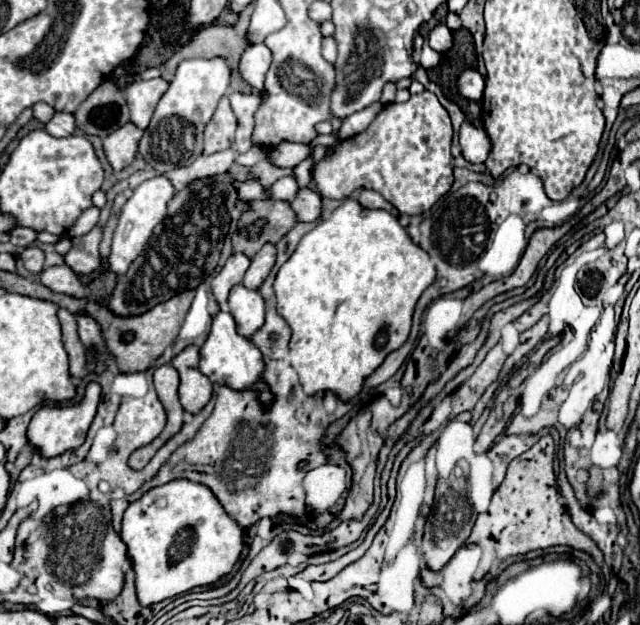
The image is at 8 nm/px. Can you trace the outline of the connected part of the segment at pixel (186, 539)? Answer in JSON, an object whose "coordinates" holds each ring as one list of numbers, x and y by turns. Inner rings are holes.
{"coordinates":[[175,479,153,487,133,501,123,515,121,539,129,547,137,575,137,597,145,607,173,599,193,587,217,583,233,569,243,549,243,529,239,523,225,513,209,487,189,479]]}

